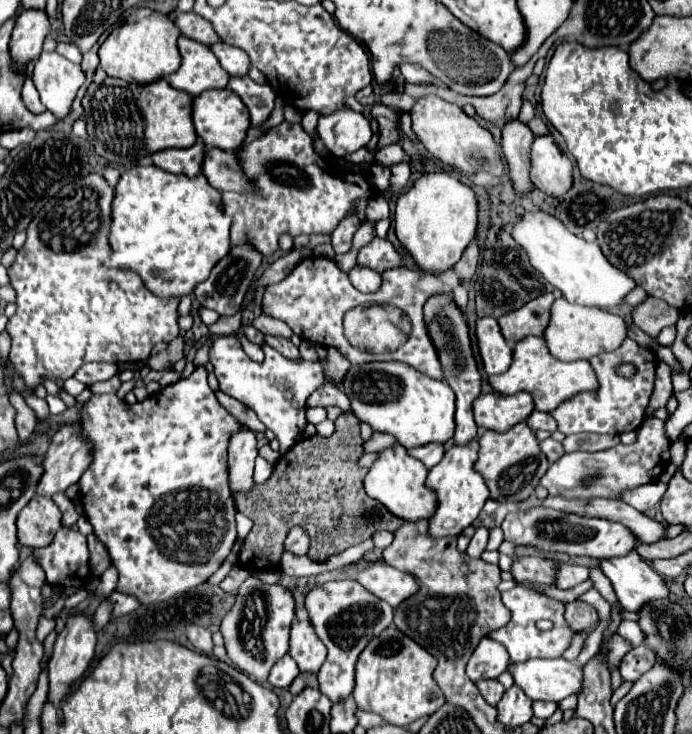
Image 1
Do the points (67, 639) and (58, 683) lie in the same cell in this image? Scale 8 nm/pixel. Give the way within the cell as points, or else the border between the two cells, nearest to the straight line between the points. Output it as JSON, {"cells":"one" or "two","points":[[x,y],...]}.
{"cells":"one","points":[[66,661]]}

